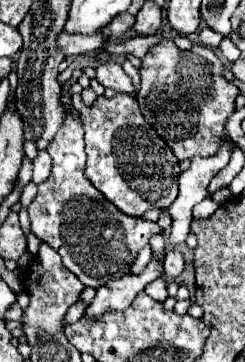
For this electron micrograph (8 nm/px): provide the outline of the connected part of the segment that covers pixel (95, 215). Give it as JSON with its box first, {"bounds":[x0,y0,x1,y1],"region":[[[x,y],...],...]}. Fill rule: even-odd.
{"bounds":[29,91,159,289],"region":[[[63,91],[61,105],[65,109],[63,125],[49,143],[47,151],[53,157],[51,175],[39,185],[35,199],[29,205],[31,231],[47,245],[51,245],[85,287],[99,289],[107,281],[125,275],[135,261],[135,255],[159,231],[159,225],[145,217],[123,215],[111,201],[107,201],[85,177],[85,145],[83,125],[71,113],[71,91]]]}

